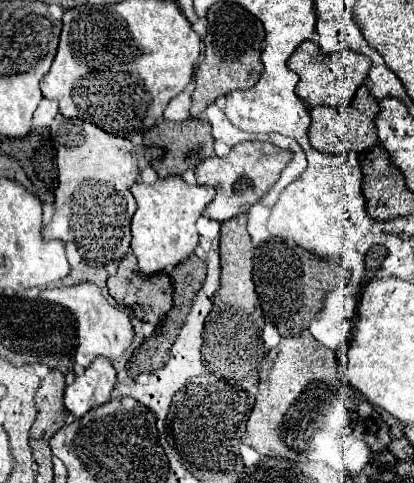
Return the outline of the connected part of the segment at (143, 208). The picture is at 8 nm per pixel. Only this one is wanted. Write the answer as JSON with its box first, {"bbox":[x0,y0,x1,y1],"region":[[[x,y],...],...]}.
{"bbox":[131,176,216,274],"region":[[[165,176],[155,184],[137,182],[133,184],[131,192],[137,200],[137,212],[131,220],[131,248],[137,256],[139,270],[143,274],[169,274],[179,262],[193,254],[199,240],[195,222],[205,206],[213,200],[216,190],[211,186],[189,185],[181,176]]]}

